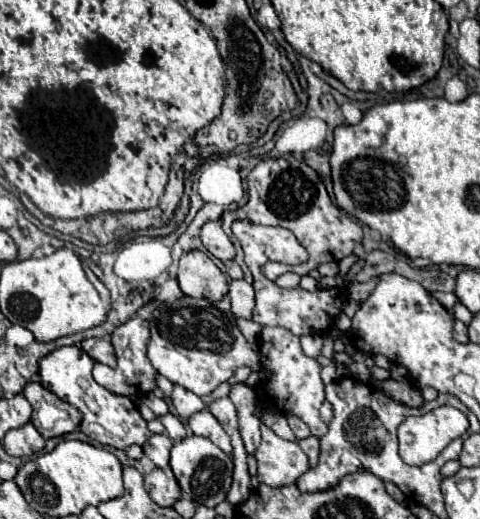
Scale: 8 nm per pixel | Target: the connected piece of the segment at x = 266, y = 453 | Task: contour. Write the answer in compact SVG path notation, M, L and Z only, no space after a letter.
M261 424L261 444L255 452L259 482L279 488L295 484L297 478L309 470L309 458L297 442L279 438L267 424Z

